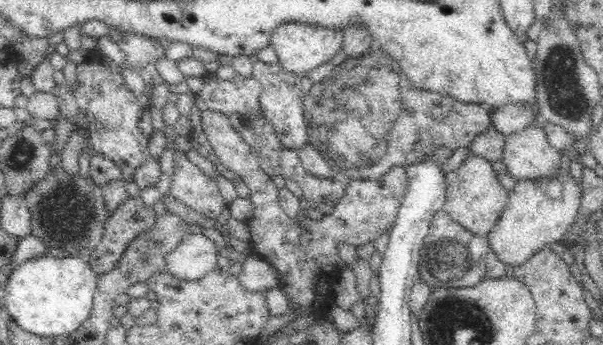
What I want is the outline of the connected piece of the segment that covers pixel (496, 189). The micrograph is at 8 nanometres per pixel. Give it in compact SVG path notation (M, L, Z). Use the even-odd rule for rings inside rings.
M469 155L455 171L445 176L447 183L446 202L443 211L457 224L473 235L486 237L497 224L503 212L509 193L497 179L492 163L481 156Z

